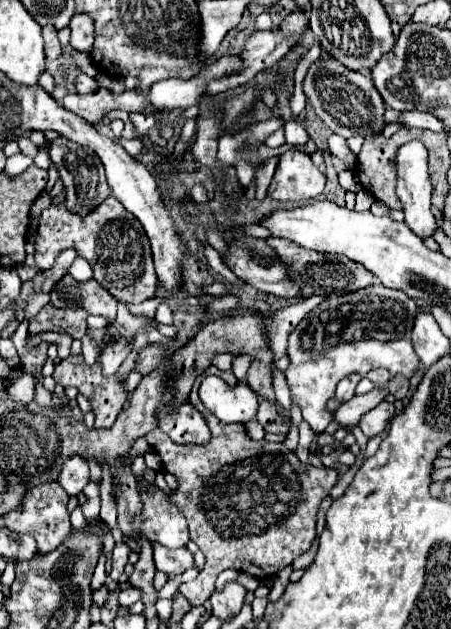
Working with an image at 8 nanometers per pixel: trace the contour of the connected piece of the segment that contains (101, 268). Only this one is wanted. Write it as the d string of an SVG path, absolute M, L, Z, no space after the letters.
M113 195L87 215L71 213L65 203L55 203L41 213L35 241L35 263L39 269L49 269L65 249L75 249L79 257L85 257L93 267L95 281L119 303L139 305L157 295L157 275L149 239L145 237L141 223L131 213L125 213L125 207Z

